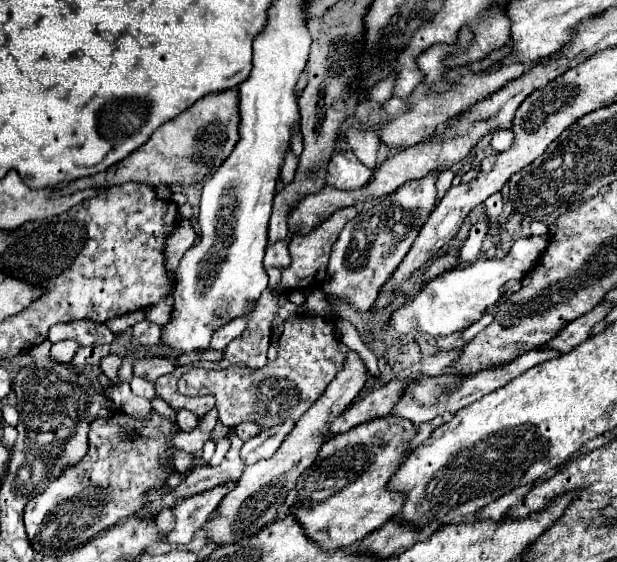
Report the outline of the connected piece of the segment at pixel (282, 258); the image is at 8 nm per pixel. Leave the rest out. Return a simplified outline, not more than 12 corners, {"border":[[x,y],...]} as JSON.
{"border":[[288,240],[268,246],[266,268],[284,268],[290,264]]}

